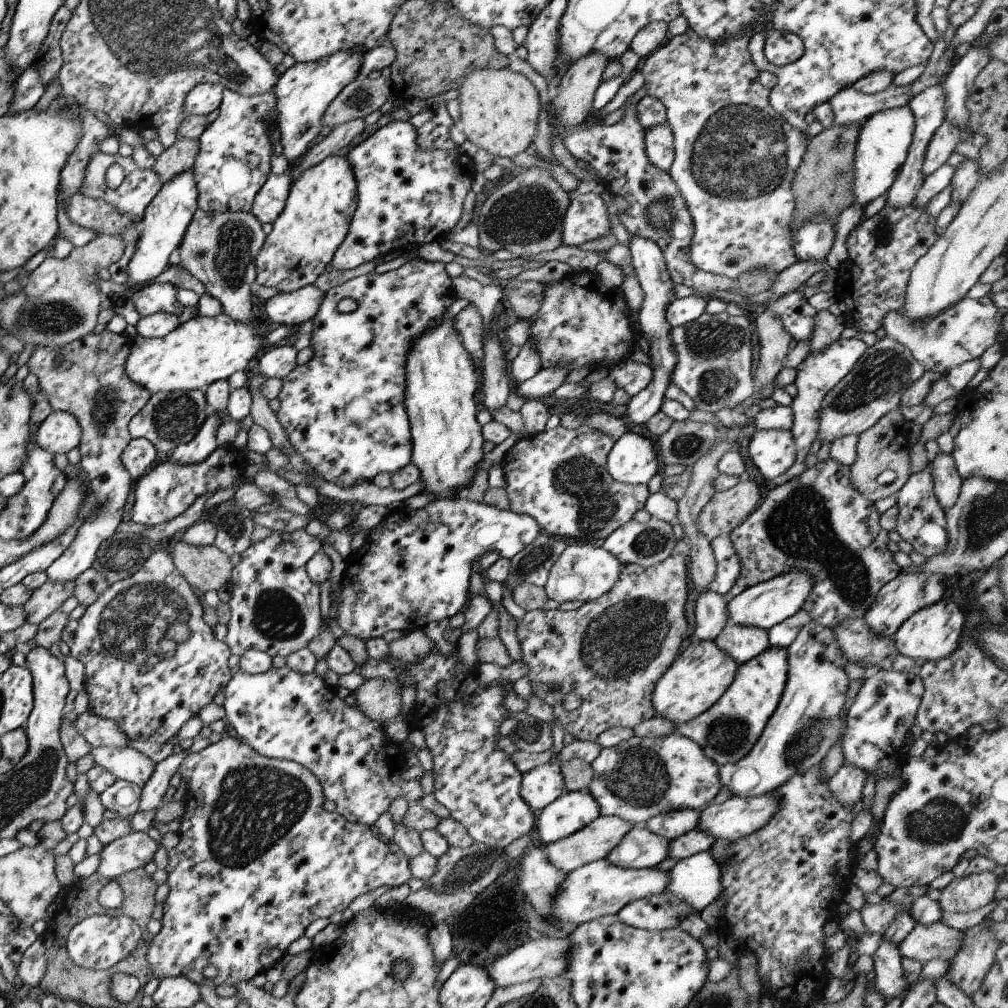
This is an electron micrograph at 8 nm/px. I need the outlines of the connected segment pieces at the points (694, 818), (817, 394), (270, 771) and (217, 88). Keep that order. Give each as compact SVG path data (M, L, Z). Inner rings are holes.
M677 809L648 818L643 824L647 830L668 841L698 826L700 809Z
M857 337L838 338L819 352L807 353L803 361L795 369L795 396L791 399L789 408L792 410L792 425L790 428L794 447L796 448L794 463L777 478L773 480L775 485L790 481L790 478L801 474L805 470L803 463L805 455L813 439L817 437L818 418L820 415L820 404L826 392L835 386L850 370L855 362L859 360L861 353L867 348L862 339Z
M227 736L221 738L215 744L208 744L201 751L193 751L183 758L176 773L185 780L186 797L183 800L184 814L181 816L178 830L179 843L175 848L167 852L167 881L169 888L167 899L163 902L163 918L160 921L161 930L152 936L145 960L151 969L153 978L161 980L167 977L185 976L198 987L207 986L214 989L218 985L234 986L237 982L250 981L258 973L267 971L271 966L286 954L289 944L303 935L305 928L311 922L319 918L328 918L334 912L342 912L348 904L357 896L369 893L380 886L388 888L398 887L407 883L411 878L407 858L399 853L392 853L388 844L383 844L378 836L373 836L370 828L363 824L345 821L336 811L326 812L323 810L324 797L317 778L309 773L303 766L289 760L276 760L266 758L254 752L247 744ZM205 966L213 966L217 974L211 979L203 978L201 970Z
M216 83L197 84L185 96L183 108L187 115L207 116L218 109L223 96L223 86Z

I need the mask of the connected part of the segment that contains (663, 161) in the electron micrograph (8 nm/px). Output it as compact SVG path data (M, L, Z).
M661 123L644 130L644 151L649 162L663 172L671 166L674 148L669 125Z

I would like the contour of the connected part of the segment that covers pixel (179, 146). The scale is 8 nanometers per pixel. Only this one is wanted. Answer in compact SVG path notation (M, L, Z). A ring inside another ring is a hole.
M177 138L169 148L165 148L153 164L153 172L157 174L161 185L173 176L189 170L195 162L199 142L195 138Z

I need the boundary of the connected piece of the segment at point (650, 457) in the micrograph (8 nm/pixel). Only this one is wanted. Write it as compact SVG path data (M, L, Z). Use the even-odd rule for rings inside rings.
M626 431L609 450L606 468L614 481L628 485L646 484L657 472L651 437Z

